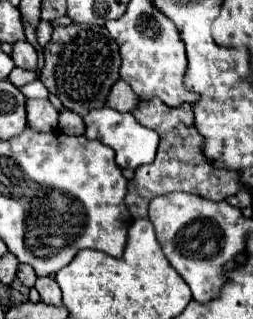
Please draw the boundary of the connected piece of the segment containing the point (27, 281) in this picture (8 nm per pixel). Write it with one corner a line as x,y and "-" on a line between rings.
20,265
18,267
18,279
26,285
26,287
34,287
34,281
36,281
36,273
30,265

